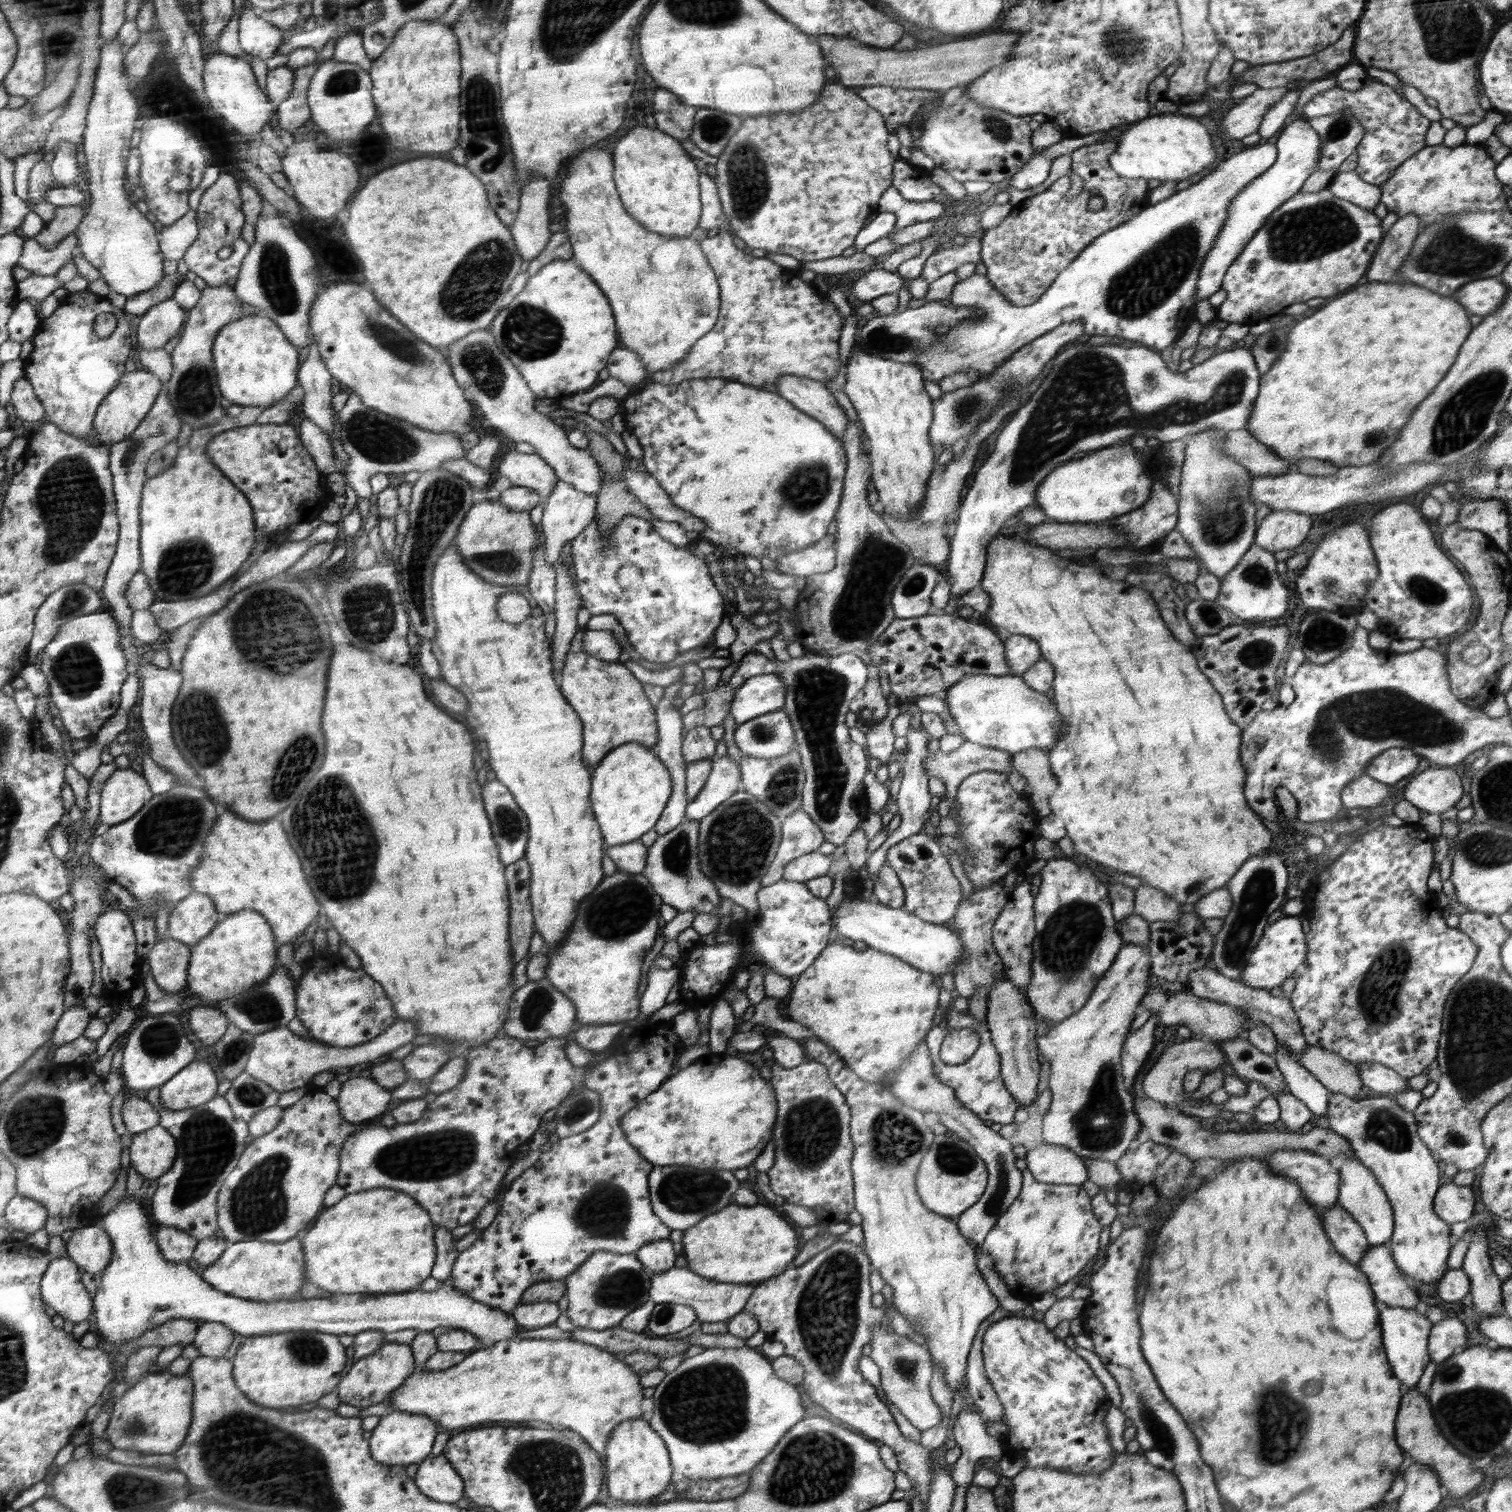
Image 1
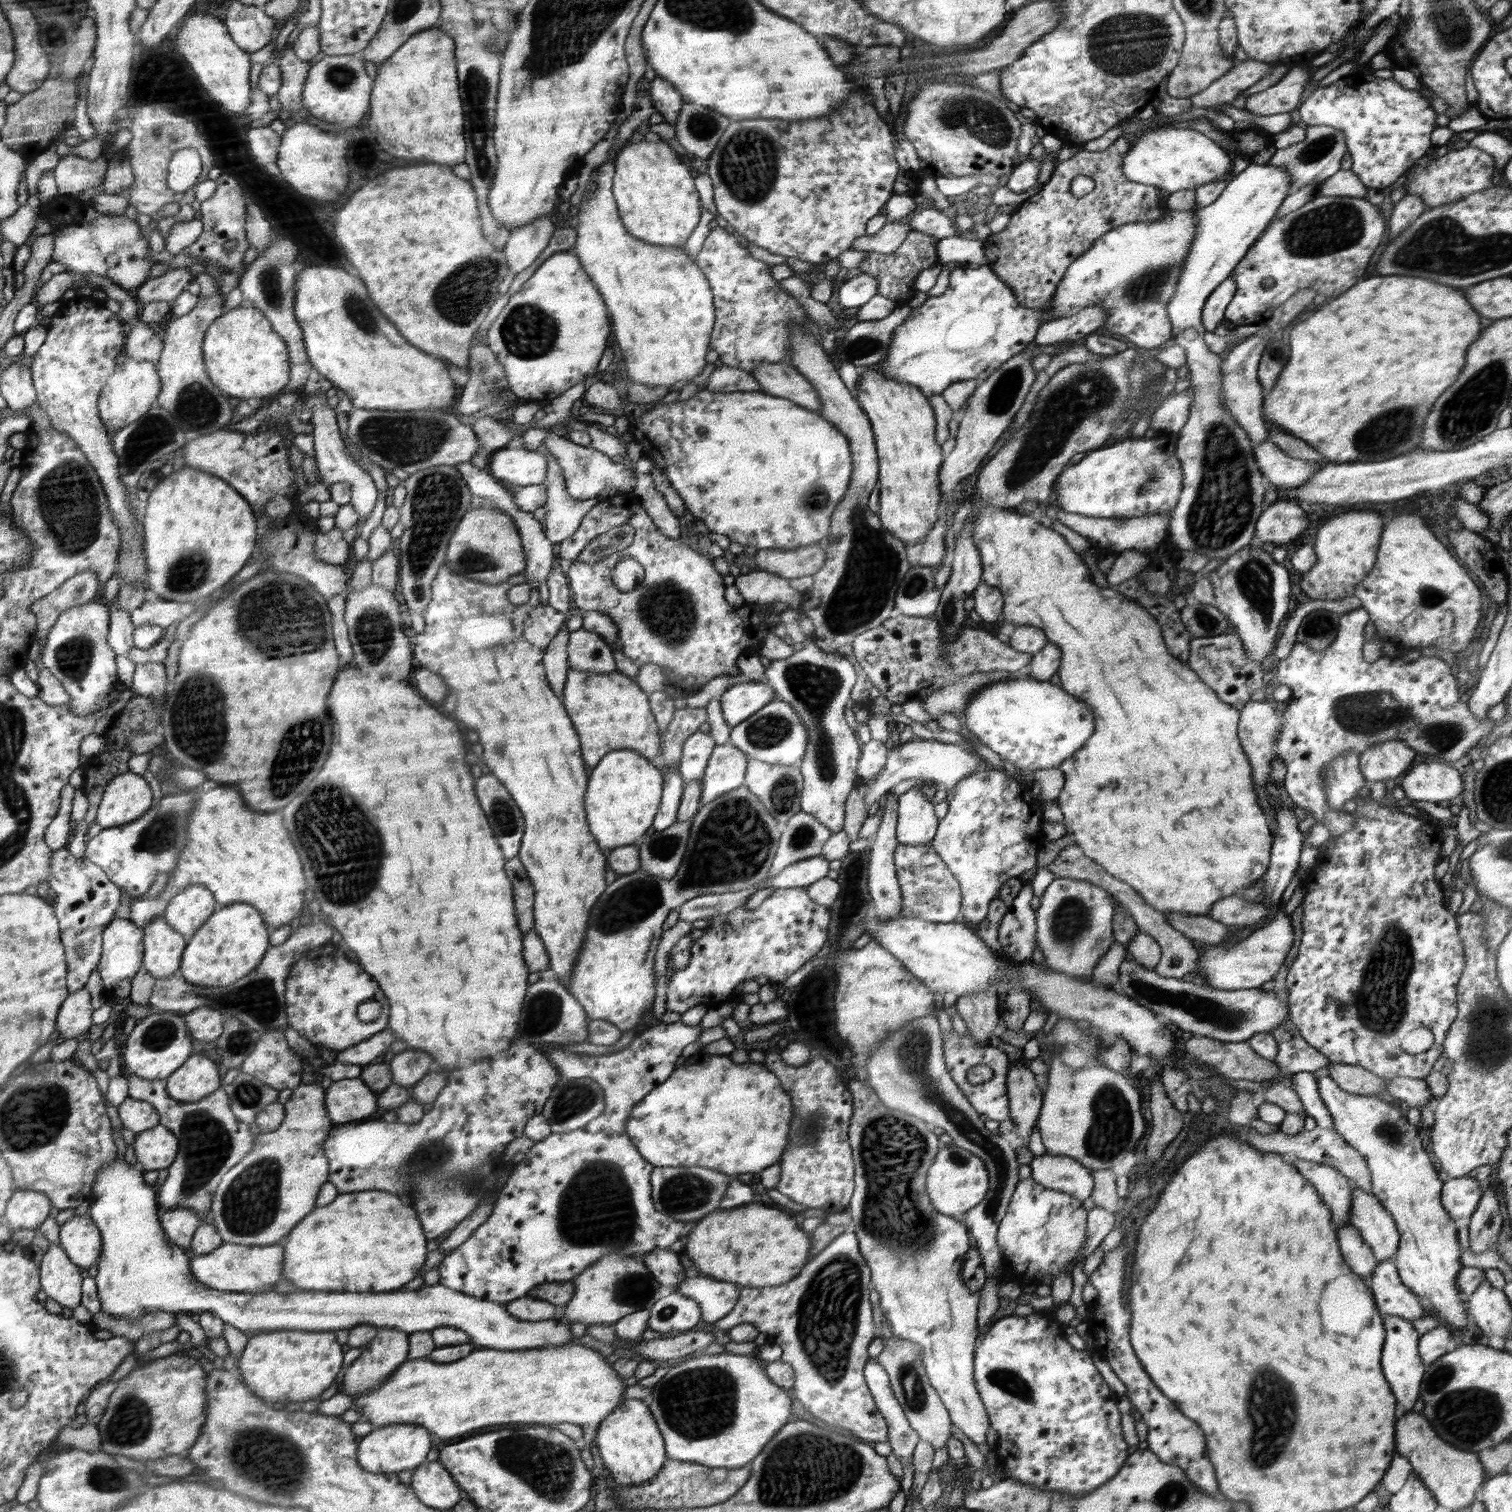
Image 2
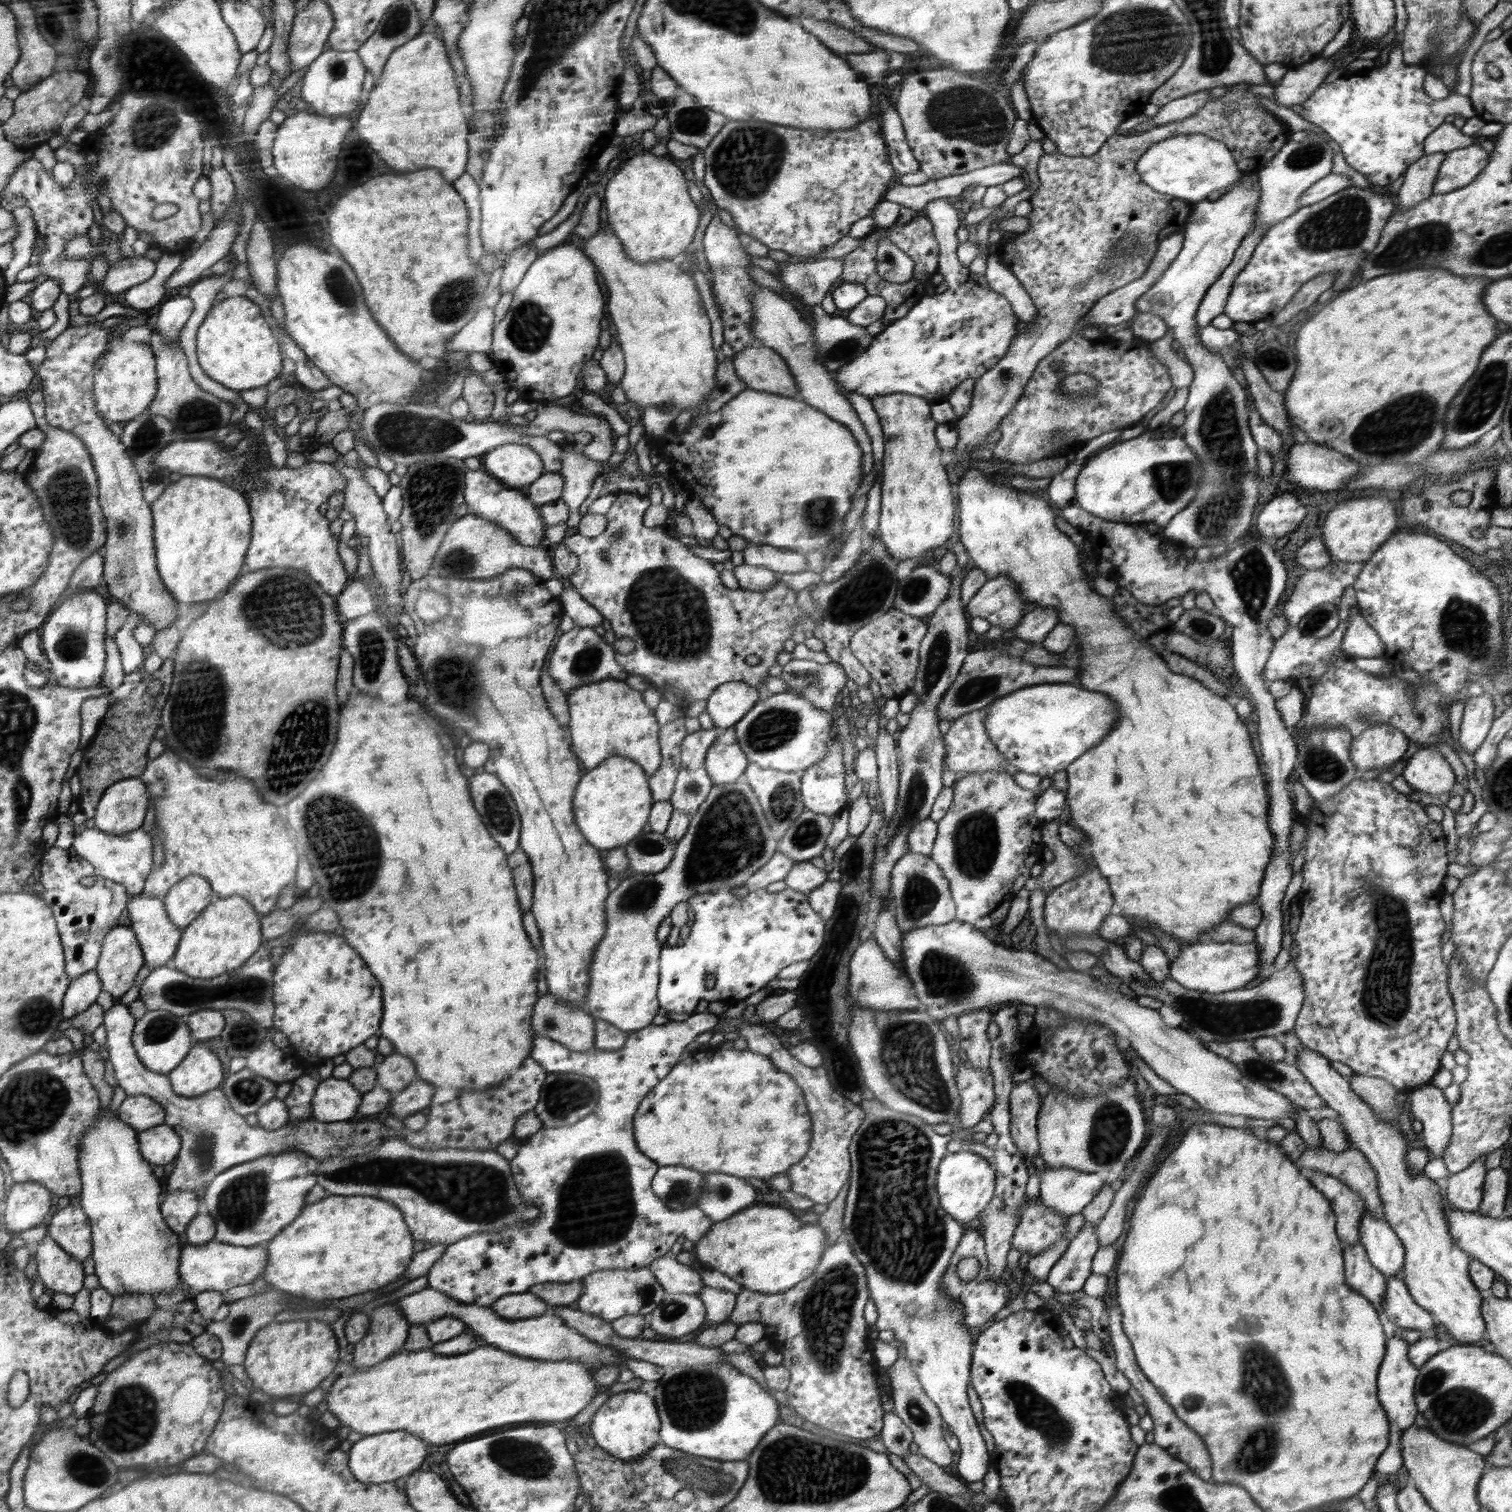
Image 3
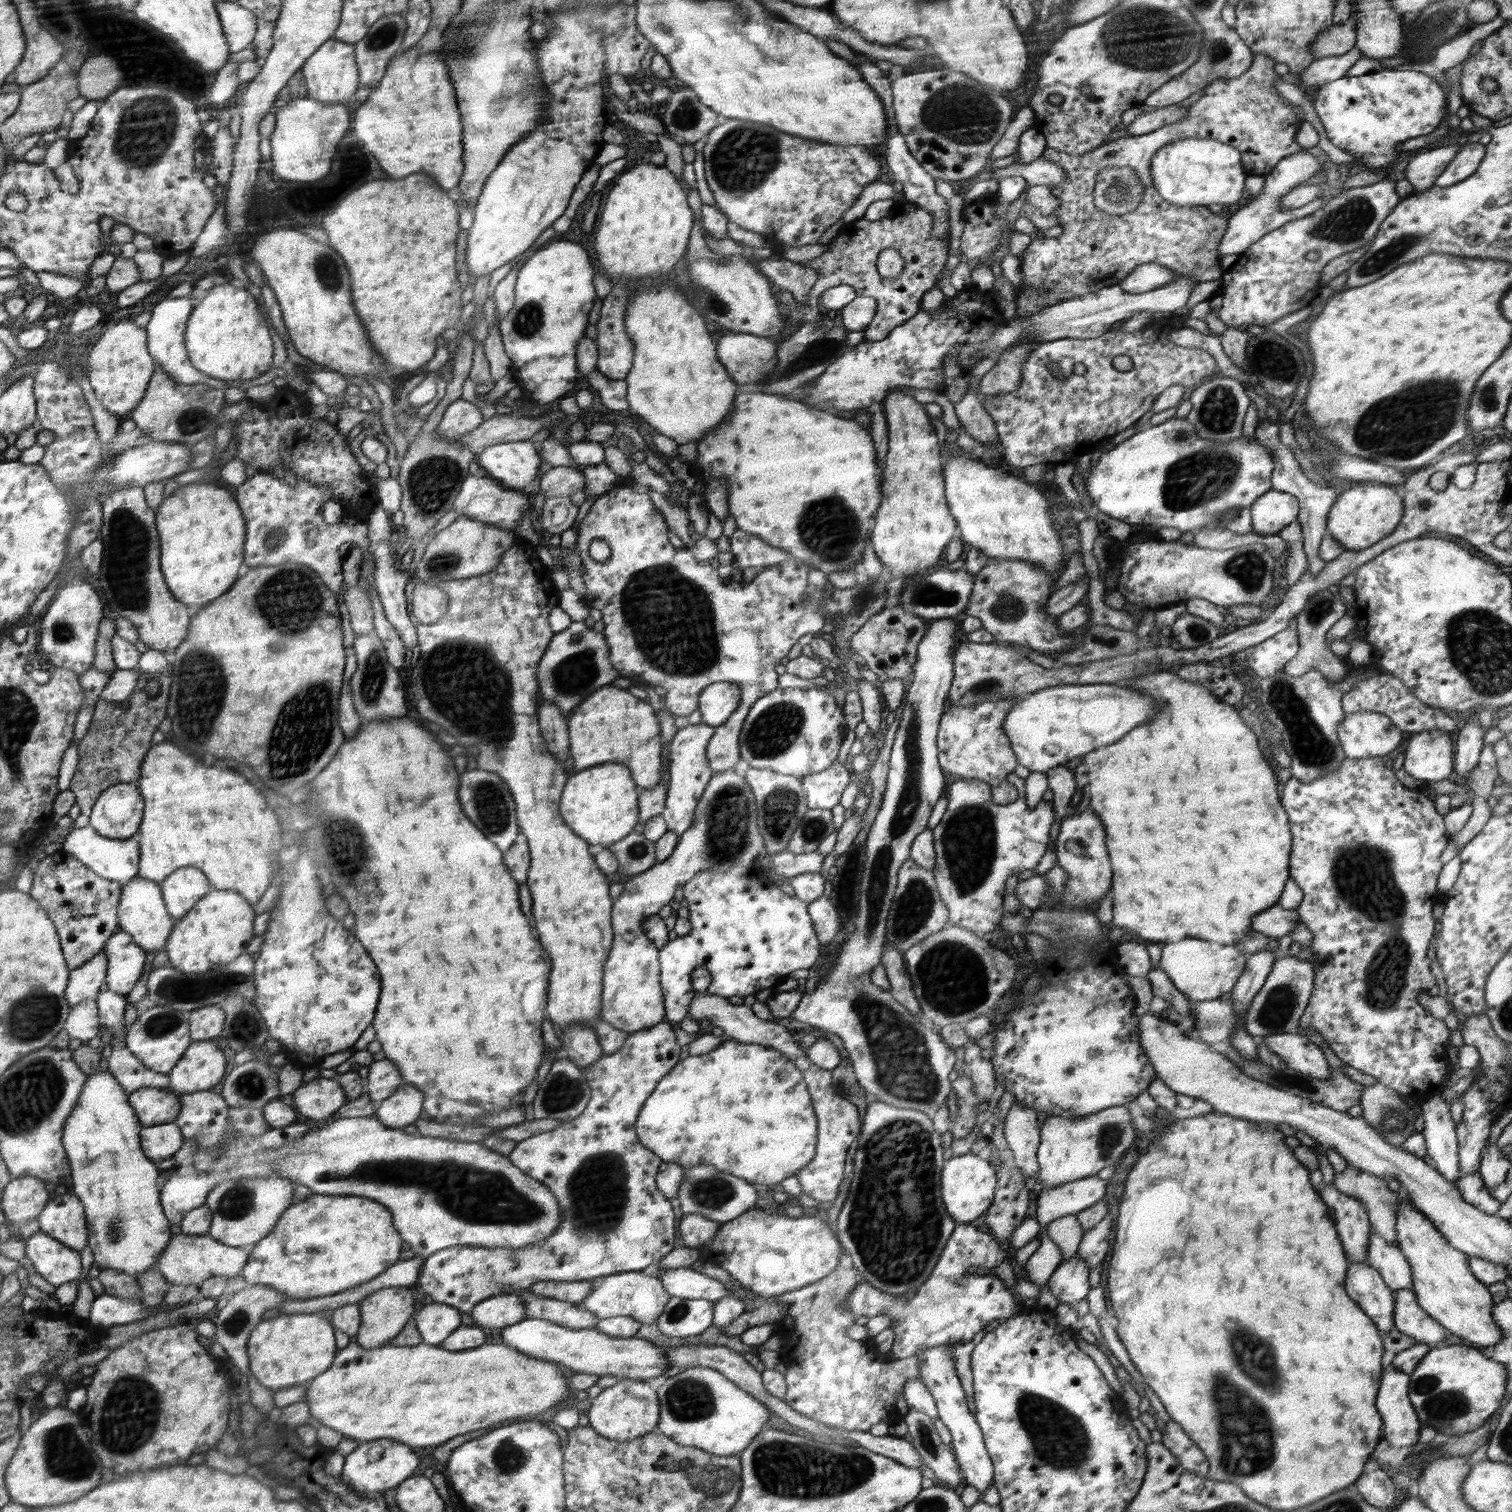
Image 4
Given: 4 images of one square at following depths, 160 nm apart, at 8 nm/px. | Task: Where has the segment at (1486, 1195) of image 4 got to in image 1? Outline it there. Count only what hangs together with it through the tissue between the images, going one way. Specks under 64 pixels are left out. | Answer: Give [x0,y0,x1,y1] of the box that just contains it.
[1433,1181,1476,1226]

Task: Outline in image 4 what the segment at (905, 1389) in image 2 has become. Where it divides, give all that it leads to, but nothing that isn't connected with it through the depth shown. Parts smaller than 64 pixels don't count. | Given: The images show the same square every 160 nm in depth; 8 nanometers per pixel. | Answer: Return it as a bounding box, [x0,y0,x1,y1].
[904,1406,964,1489]

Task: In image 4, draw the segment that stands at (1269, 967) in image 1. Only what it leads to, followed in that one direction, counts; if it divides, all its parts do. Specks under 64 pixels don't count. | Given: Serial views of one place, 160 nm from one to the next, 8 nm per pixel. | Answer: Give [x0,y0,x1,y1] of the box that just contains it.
[1157,938,1247,1001]

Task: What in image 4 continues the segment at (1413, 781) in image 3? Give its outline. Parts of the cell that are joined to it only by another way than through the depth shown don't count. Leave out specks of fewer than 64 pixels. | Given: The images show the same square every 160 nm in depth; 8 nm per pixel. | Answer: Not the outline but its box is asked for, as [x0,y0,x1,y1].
[1403,728,1454,782]

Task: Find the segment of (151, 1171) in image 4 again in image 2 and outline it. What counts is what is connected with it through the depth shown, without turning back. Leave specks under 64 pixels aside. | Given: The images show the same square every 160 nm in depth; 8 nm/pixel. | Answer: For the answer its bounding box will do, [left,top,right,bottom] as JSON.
[86,1158,574,1350]

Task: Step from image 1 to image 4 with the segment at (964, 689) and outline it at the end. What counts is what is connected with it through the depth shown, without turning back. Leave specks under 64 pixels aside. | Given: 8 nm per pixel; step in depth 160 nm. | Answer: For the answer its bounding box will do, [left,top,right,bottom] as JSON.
[1003,684,1157,773]

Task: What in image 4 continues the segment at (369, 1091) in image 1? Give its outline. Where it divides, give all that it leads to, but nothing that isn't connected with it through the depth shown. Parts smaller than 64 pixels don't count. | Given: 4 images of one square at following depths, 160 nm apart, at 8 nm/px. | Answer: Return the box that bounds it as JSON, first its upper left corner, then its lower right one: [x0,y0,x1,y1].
[292,1078,346,1122]

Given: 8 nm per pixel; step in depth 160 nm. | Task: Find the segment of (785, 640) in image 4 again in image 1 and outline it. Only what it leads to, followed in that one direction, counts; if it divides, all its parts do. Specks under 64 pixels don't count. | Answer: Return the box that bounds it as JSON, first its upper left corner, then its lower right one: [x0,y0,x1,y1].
[571,516,742,820]

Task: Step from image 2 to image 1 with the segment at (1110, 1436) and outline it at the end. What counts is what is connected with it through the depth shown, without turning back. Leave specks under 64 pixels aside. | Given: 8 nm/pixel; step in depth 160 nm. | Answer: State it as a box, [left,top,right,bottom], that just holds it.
[981,1314,1116,1476]

